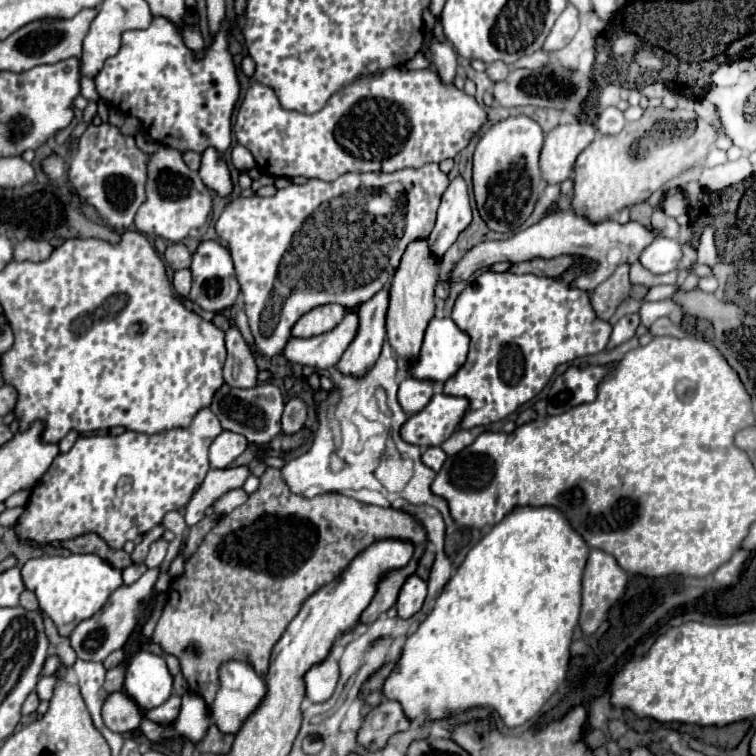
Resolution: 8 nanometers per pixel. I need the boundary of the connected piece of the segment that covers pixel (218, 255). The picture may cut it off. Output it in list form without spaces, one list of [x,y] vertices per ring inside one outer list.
[[[216,240],[200,242],[198,250],[192,254],[190,270],[192,270],[192,290],[188,298],[194,304],[198,304],[204,310],[212,310],[212,312],[222,312],[224,308],[234,304],[240,292],[240,284],[234,272],[234,264],[230,260],[230,252],[220,242]]]

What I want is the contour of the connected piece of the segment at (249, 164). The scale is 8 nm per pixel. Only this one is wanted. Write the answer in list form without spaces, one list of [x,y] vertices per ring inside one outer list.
[[[234,146],[231,152],[231,162],[237,170],[250,169],[256,166],[256,162],[250,150],[244,146]]]

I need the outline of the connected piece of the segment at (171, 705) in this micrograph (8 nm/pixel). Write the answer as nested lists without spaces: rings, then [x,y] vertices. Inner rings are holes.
[[[172,694],[170,700],[166,700],[166,704],[152,708],[150,712],[144,712],[144,718],[158,722],[158,724],[166,724],[166,722],[172,722],[178,716],[178,710],[180,710],[180,696]]]

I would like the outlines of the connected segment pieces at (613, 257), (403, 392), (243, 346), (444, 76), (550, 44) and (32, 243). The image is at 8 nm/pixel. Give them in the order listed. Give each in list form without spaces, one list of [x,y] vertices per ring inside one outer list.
[[[558,212],[552,216],[546,216],[544,220],[540,220],[538,224],[516,232],[510,240],[500,240],[500,242],[482,242],[478,246],[474,246],[454,268],[452,272],[452,282],[464,282],[468,280],[476,270],[484,268],[484,266],[492,266],[494,262],[526,262],[526,260],[534,260],[534,258],[554,258],[558,254],[582,254],[586,258],[592,258],[594,262],[598,262],[596,272],[592,274],[592,278],[586,278],[586,288],[596,288],[598,284],[602,284],[614,270],[618,264],[634,264],[642,252],[644,246],[648,246],[652,240],[656,238],[656,232],[646,230],[642,224],[638,222],[628,222],[626,226],[620,226],[616,220],[606,220],[602,224],[590,224],[586,218],[576,216],[574,212]]]
[[[410,376],[400,382],[398,402],[406,414],[416,414],[430,402],[432,394],[434,394],[432,380],[418,380],[418,378]]]
[[[232,326],[226,332],[226,350],[228,350],[228,358],[224,364],[224,382],[234,388],[258,386],[256,360],[236,326]]]
[[[432,40],[430,50],[436,74],[444,84],[452,84],[456,78],[456,52],[448,42],[436,42],[436,40]]]
[[[568,4],[566,10],[562,12],[562,16],[556,20],[550,36],[546,38],[544,50],[552,52],[552,50],[558,50],[558,48],[566,46],[574,38],[574,34],[578,32],[578,26],[580,26],[578,10],[572,4]]]
[[[22,240],[14,246],[14,260],[22,262],[22,260],[32,260],[32,262],[40,262],[46,260],[52,252],[52,246],[48,242],[42,240]]]

